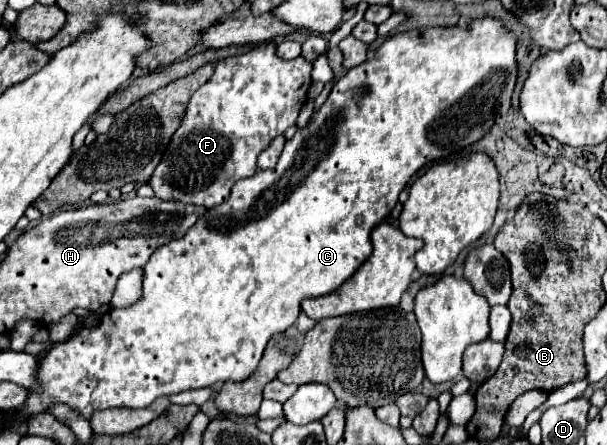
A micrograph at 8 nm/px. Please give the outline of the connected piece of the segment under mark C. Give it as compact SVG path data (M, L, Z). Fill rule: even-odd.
M485 17L473 21L469 29L459 29L459 27L425 27L425 29L415 29L407 33L397 33L389 37L371 59L365 63L349 69L343 77L339 77L327 97L327 101L321 105L317 115L309 121L307 127L299 129L293 139L285 143L285 149L275 165L275 169L269 171L259 171L253 177L237 181L233 185L231 195L227 201L221 205L207 209L205 215L199 217L199 221L181 237L171 241L169 245L163 245L157 249L147 265L143 267L145 277L143 277L143 297L125 309L111 309L103 315L99 327L93 329L77 329L71 339L57 343L49 349L45 359L37 367L37 379L39 387L31 389L29 401L25 403L25 409L21 411L23 417L31 417L37 413L47 413L49 405L55 401L67 403L75 409L79 409L87 419L93 415L93 411L101 409L111 409L111 407L147 407L151 405L157 397L165 395L175 395L187 389L197 389L197 387L211 387L213 383L225 383L229 381L243 381L245 377L253 375L257 369L261 355L265 351L265 345L271 335L285 331L285 327L293 325L299 315L299 305L303 297L319 297L327 295L333 289L337 289L343 281L347 281L359 265L369 257L373 251L371 245L371 231L377 223L381 223L391 209L397 203L399 193L423 165L429 161L445 159L463 147L479 141L483 135L489 133L493 119L499 115L507 115L511 109L511 93L517 81L517 61L515 61L515 37L505 31L501 21Z

